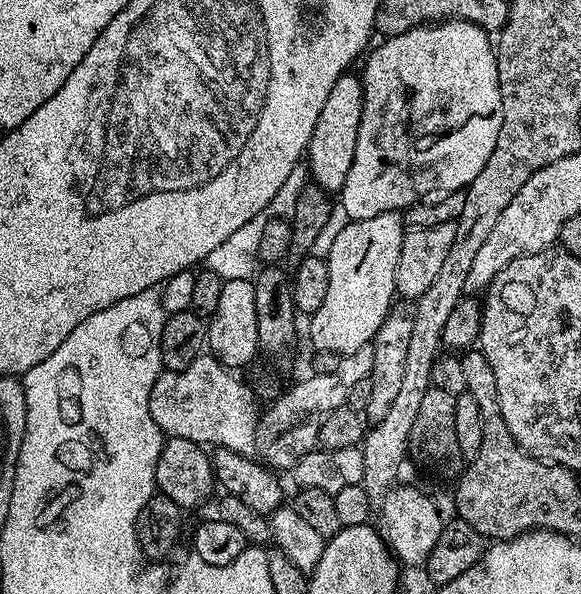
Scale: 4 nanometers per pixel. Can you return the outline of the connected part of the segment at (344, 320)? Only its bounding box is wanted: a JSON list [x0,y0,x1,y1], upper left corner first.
[308,212,407,357]

